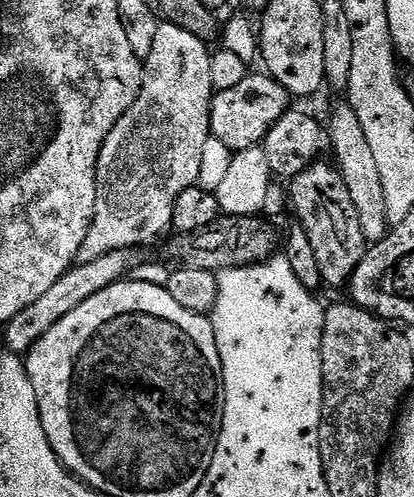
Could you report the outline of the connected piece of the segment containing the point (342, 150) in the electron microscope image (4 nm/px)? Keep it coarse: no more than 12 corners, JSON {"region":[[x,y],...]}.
{"region":[[353,108],[328,130],[367,242],[389,233],[378,163]]}

